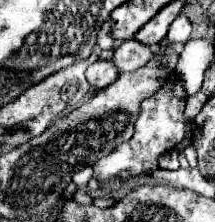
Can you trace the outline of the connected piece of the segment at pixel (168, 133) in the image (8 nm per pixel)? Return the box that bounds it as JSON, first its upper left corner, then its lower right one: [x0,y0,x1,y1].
[94,76,186,190]

